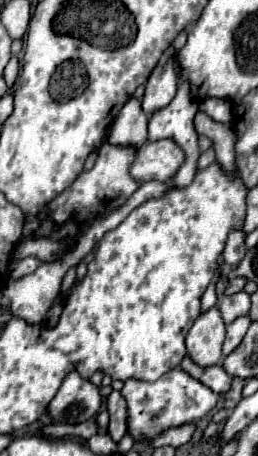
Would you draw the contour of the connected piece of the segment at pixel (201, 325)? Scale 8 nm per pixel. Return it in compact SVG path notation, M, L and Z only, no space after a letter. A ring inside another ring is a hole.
M210 308L208 312L200 314L186 336L186 348L190 358L202 368L218 364L222 360L224 332L226 324L218 308Z

